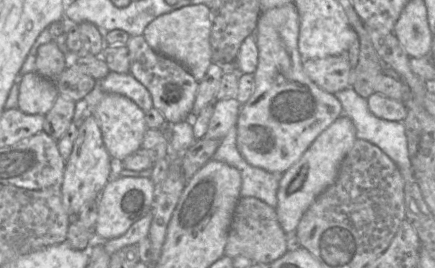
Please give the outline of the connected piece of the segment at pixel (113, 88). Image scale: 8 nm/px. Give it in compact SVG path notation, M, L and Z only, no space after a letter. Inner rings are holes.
M109 72L108 75L97 81L103 92L115 93L132 100L144 113L153 108L153 101L149 91L130 73L119 74Z

